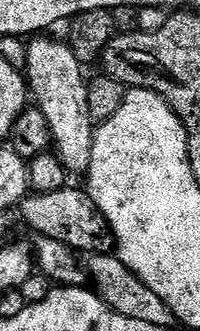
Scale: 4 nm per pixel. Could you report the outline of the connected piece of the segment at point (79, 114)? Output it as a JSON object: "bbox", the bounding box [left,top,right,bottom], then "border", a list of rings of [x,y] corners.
{"bbox":[23,37,95,176],"border":[[[33,37],[28,40],[26,49],[26,67],[23,70],[27,76],[27,82],[32,98],[43,109],[43,117],[47,117],[47,125],[51,125],[51,137],[53,138],[52,150],[55,152],[66,172],[70,176],[84,176],[91,165],[91,149],[93,148],[93,132],[95,124],[91,113],[87,109],[87,75],[84,75],[83,65],[75,57],[68,42],[57,39],[45,39],[49,37]]]}

